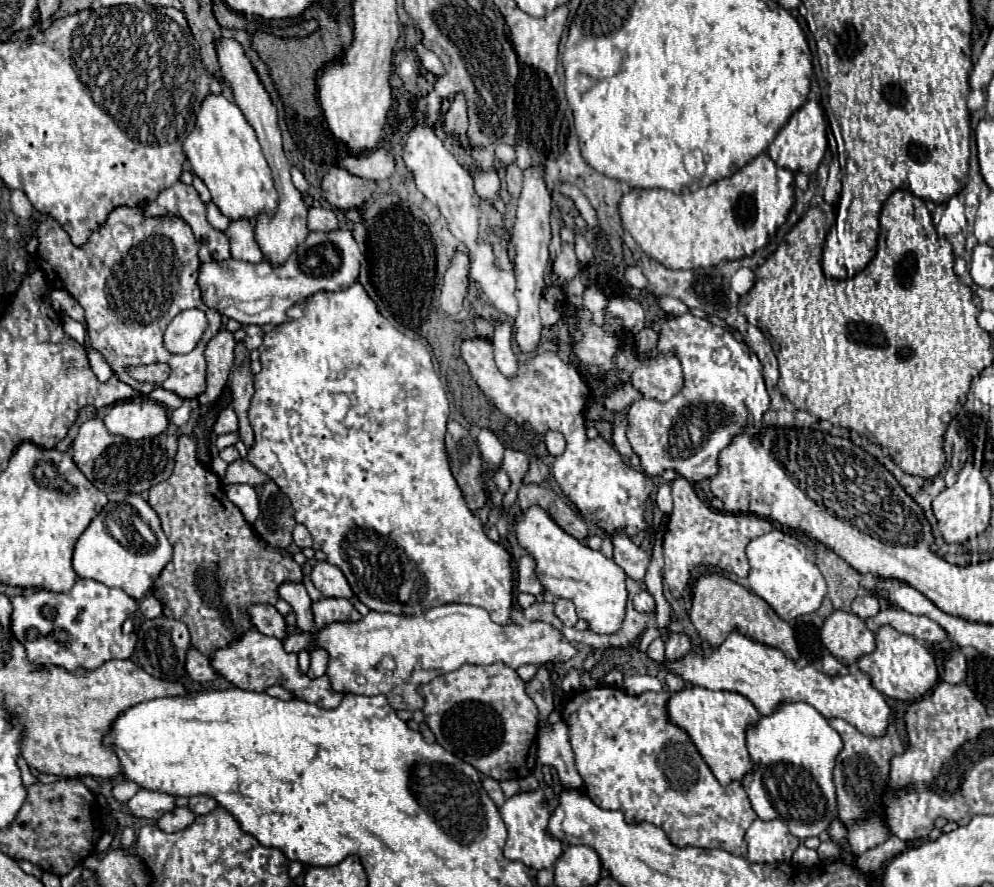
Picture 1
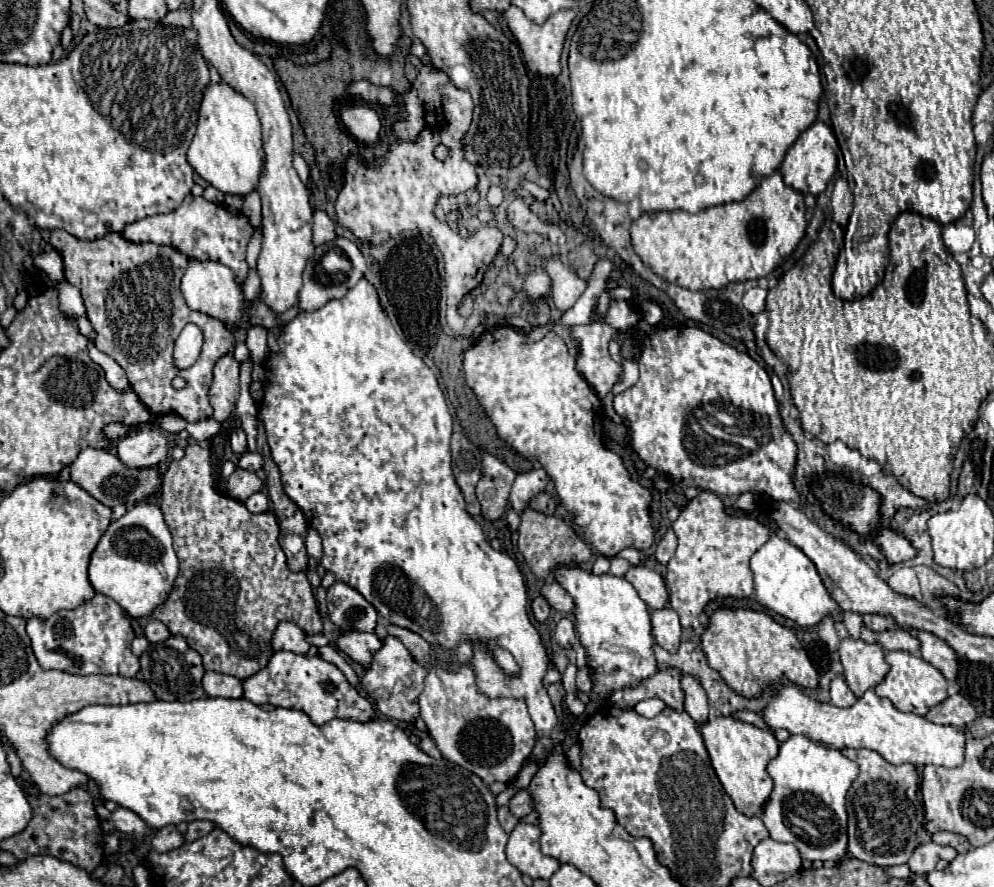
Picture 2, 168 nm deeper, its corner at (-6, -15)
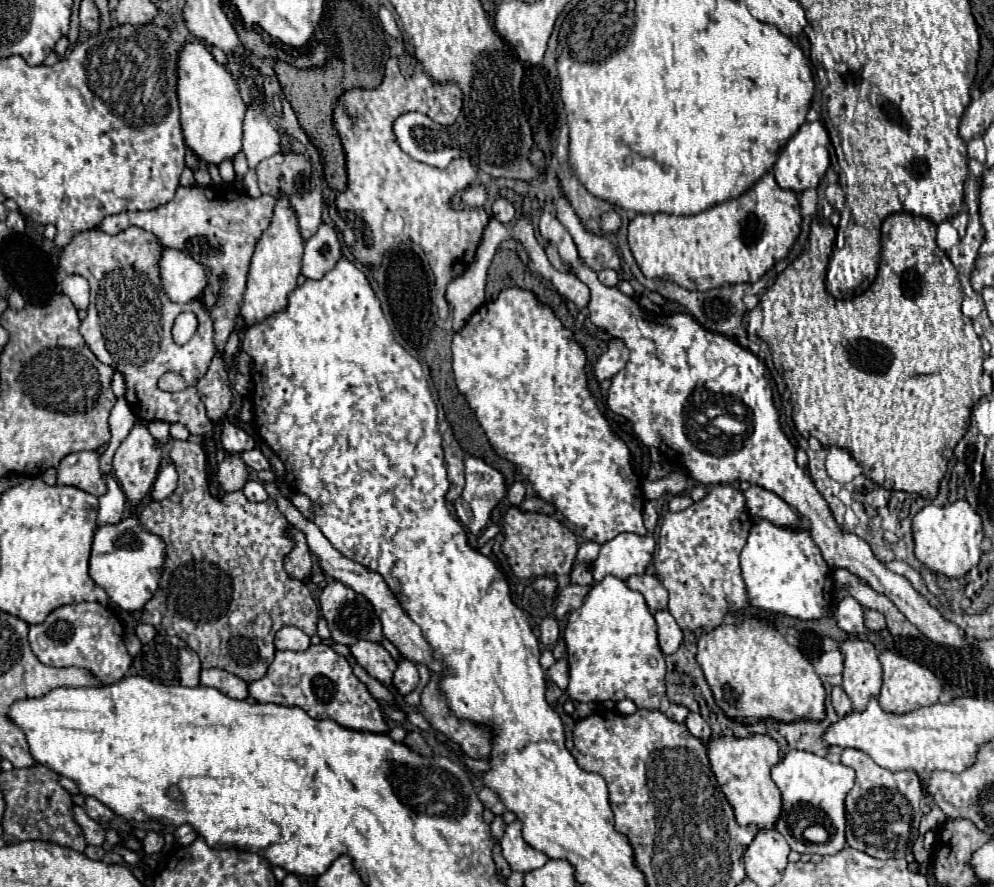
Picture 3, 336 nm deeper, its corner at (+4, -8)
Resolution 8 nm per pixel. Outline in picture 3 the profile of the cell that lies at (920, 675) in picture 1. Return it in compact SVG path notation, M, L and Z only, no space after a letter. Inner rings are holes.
M884 651L880 655L880 663L884 669L884 685L882 685L882 691L878 697L878 703L882 705L882 709L886 709L888 713L910 713L914 709L938 703L942 685L932 671L928 671L926 667L922 667L910 659L904 659L896 653L890 653L890 651Z

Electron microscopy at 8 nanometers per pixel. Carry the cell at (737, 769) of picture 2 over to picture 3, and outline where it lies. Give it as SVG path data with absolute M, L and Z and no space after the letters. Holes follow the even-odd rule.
M754 735L748 739L734 739L734 737L712 737L708 743L708 757L710 757L710 765L712 771L716 775L718 785L722 787L728 803L734 809L736 821L738 825L756 825L758 829L774 829L774 821L778 821L780 813L782 813L782 797L780 797L780 789L774 785L774 781L770 779L770 769L780 761L782 753L780 747L776 745L776 741L768 735Z

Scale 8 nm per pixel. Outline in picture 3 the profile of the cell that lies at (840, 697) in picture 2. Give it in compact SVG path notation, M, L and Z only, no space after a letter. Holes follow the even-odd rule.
M834 687L830 697L832 697L832 705L834 705L834 709L836 709L836 713L840 717L842 717L842 713L850 713L852 711L852 701L848 699L848 695L844 693L842 687Z

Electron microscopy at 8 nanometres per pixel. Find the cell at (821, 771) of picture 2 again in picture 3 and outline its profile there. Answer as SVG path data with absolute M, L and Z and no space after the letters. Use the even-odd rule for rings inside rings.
M790 751L772 769L772 781L782 791L784 811L776 823L776 831L782 833L792 851L834 855L846 845L846 793L854 787L854 769L842 763L830 763L826 757L818 757L808 751Z

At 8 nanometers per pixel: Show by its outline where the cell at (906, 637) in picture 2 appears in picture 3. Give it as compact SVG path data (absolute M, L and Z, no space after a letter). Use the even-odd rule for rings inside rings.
M848 595L836 607L836 623L846 633L858 633L858 635L868 633L862 621L862 605L858 605L858 601L854 601Z

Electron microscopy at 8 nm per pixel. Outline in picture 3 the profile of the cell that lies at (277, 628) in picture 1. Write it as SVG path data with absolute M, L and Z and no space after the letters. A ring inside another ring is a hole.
M282 627L276 633L274 645L278 651L306 651L310 647L310 637L298 627Z

